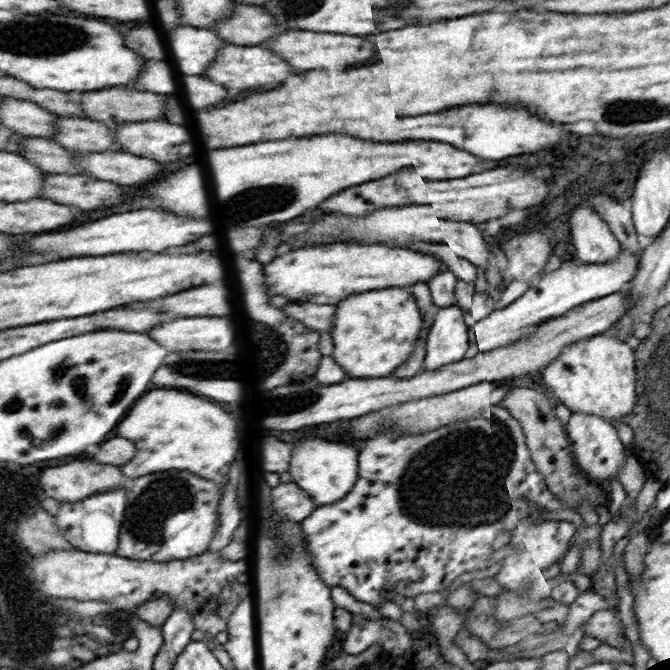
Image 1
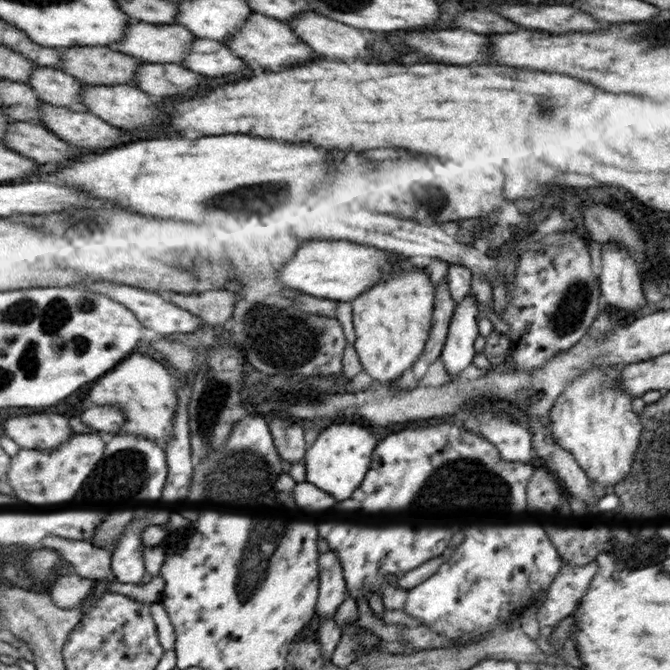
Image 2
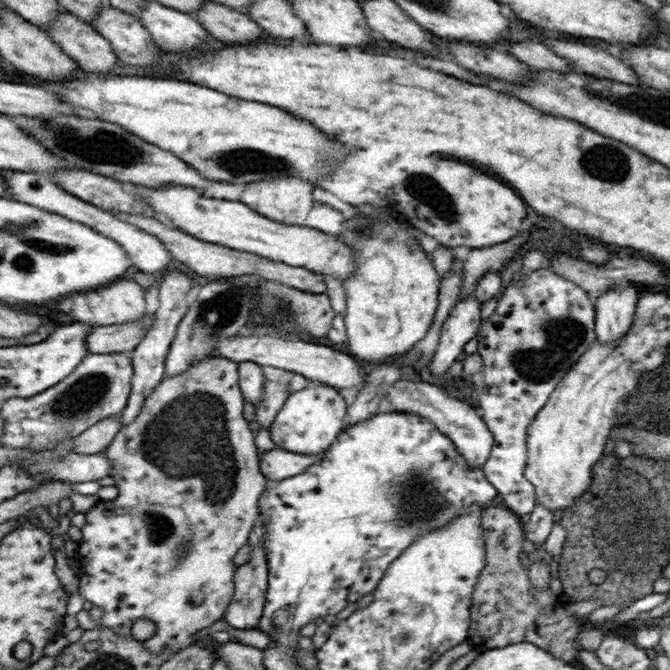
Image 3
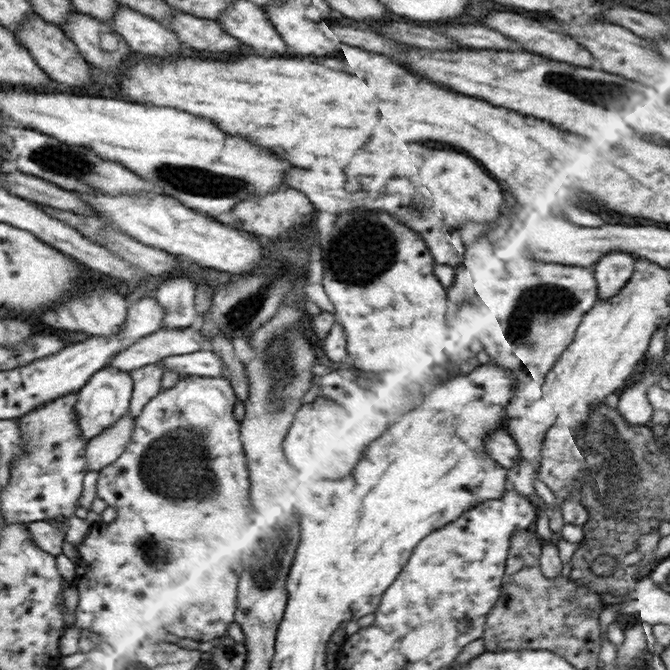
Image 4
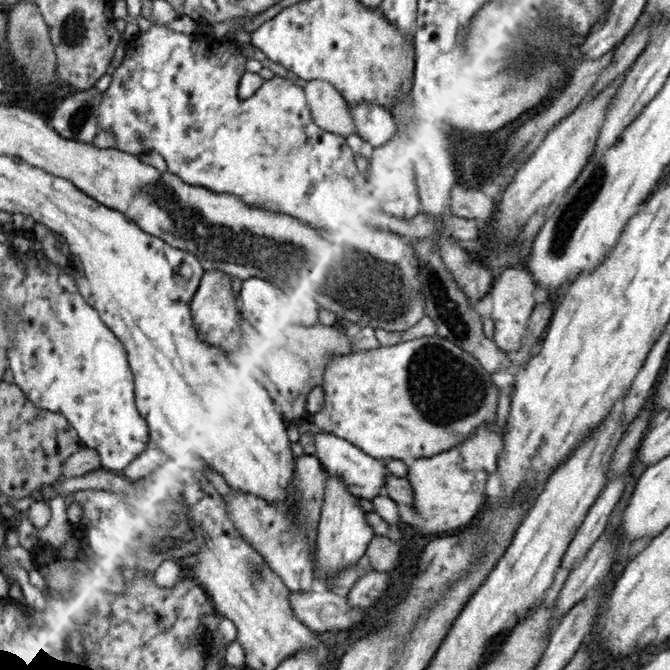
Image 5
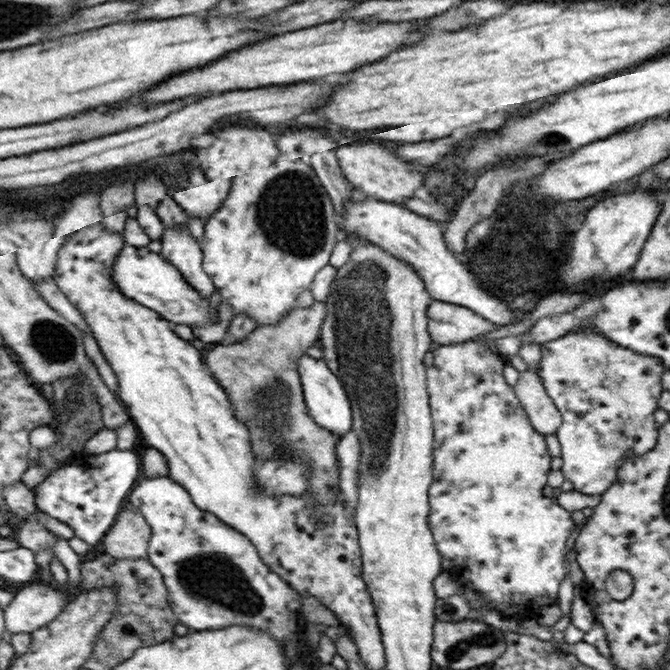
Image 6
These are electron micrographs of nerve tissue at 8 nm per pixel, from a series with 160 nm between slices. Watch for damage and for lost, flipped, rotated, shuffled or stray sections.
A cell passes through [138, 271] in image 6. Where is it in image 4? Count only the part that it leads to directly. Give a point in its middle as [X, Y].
[556, 242]

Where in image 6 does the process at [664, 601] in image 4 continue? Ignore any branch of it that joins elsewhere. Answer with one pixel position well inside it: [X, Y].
[32, 608]

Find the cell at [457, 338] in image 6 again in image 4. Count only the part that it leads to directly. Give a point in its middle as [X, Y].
[154, 347]

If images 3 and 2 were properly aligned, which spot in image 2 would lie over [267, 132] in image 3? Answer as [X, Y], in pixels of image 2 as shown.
[205, 171]

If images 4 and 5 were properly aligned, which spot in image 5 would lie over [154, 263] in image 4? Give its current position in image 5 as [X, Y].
[487, 186]

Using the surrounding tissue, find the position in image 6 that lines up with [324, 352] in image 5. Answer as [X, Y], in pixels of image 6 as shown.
[286, 349]

